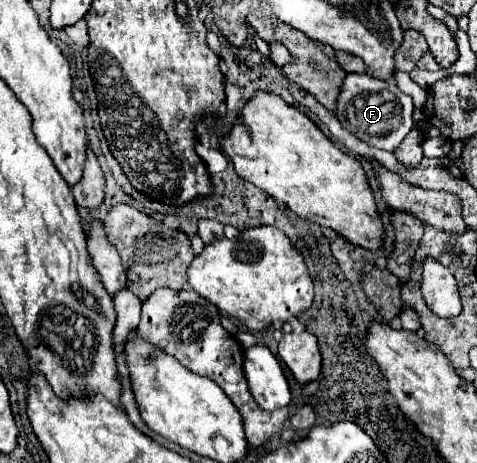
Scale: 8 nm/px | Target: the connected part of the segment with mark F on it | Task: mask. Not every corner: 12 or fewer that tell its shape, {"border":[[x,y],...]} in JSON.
{"border":[[347,74],[337,118],[369,146],[395,152],[413,126],[411,96]]}

